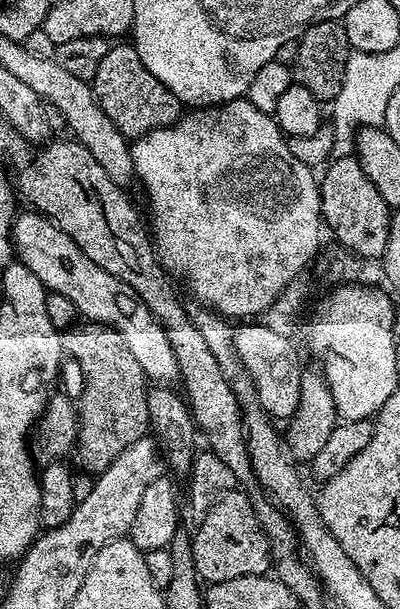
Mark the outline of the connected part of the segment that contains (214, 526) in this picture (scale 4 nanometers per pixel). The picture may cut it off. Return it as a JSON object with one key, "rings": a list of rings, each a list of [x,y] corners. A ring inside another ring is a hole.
{"rings":[[[236,488],[229,496],[221,496],[213,508],[203,518],[191,538],[191,551],[196,575],[204,583],[237,580],[237,576],[257,576],[267,574],[272,569],[271,545],[257,520],[252,495],[242,494]]]}

